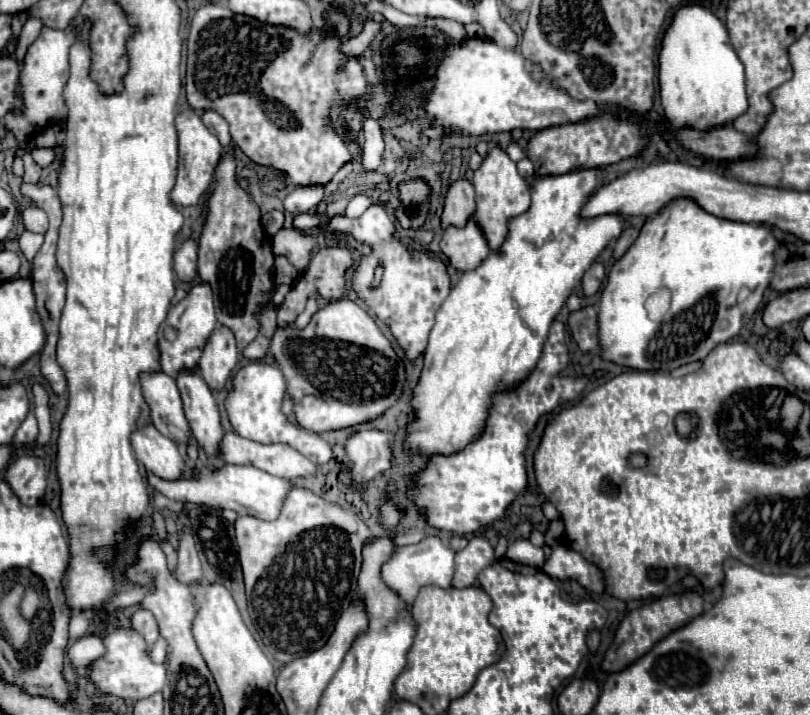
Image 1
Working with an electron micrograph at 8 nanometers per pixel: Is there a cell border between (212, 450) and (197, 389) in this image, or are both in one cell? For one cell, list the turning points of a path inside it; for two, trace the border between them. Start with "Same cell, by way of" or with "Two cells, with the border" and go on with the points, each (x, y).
Same cell, by way of (211, 420)

